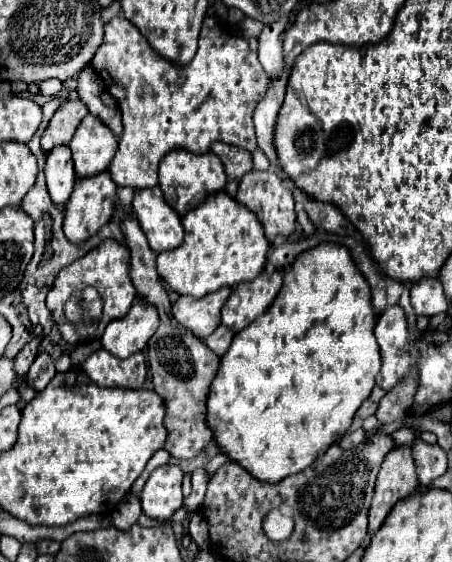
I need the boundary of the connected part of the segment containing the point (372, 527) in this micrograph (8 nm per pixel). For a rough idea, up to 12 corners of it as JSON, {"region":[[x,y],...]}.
{"region":[[411,447],[387,453],[375,481],[369,535],[419,487]]}

